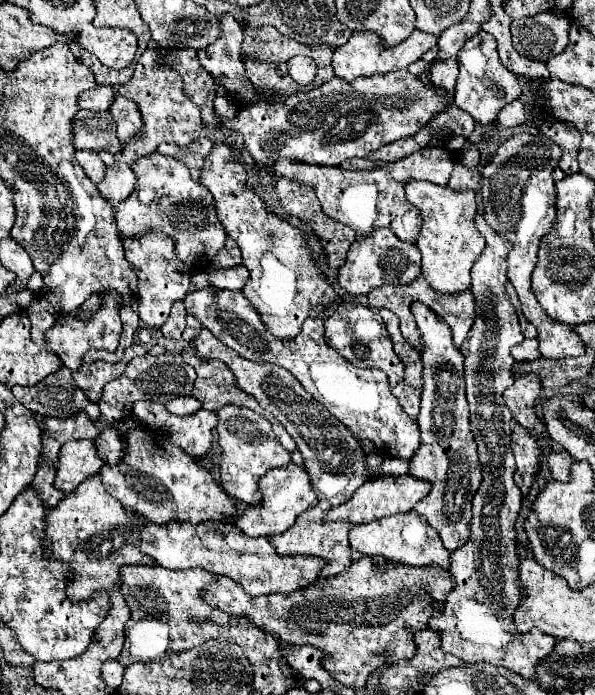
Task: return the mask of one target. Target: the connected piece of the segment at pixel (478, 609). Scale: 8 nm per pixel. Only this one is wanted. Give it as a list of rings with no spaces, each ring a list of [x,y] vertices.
[[[482,212],[476,214],[476,228],[486,240],[482,256],[472,268],[472,292],[476,300],[476,322],[472,324],[468,338],[460,346],[464,354],[464,378],[466,378],[466,398],[470,404],[470,426],[474,440],[478,444],[478,458],[482,464],[482,484],[472,500],[472,520],[470,536],[464,546],[452,552],[450,576],[454,588],[446,598],[444,614],[432,616],[430,630],[440,632],[440,648],[444,652],[458,656],[464,662],[490,662],[504,666],[524,678],[534,676],[534,664],[544,658],[556,638],[542,632],[518,632],[512,620],[514,608],[520,604],[522,588],[518,582],[518,562],[516,552],[516,532],[514,524],[520,510],[522,490],[514,482],[514,456],[510,448],[512,416],[502,400],[502,392],[512,386],[514,374],[510,348],[524,340],[518,324],[514,306],[504,290],[506,284],[506,256],[512,244],[500,238],[486,222]]]

